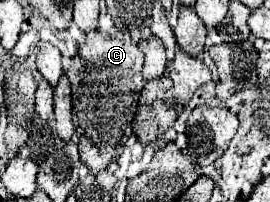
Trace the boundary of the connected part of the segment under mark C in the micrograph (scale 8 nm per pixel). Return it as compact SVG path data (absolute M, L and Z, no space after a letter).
M90 31L72 57L66 75L72 85L74 125L80 137L78 147L82 163L88 165L92 175L114 163L122 155L122 143L132 135L132 119L146 85L142 79L142 63L142 49L124 33L104 35L100 31Z

